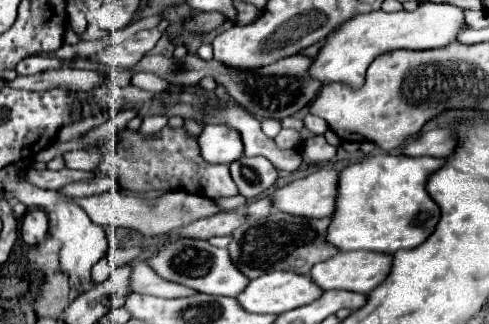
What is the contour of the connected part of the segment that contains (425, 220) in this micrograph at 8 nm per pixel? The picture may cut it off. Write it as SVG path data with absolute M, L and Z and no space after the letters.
M376 153L368 155L364 161L352 163L344 167L338 175L338 189L336 189L336 209L330 215L332 221L328 225L326 241L336 247L338 251L376 251L376 253L396 253L400 249L414 249L428 239L434 231L440 209L426 193L426 179L434 169L442 167L442 159L436 157L406 157L402 153Z

